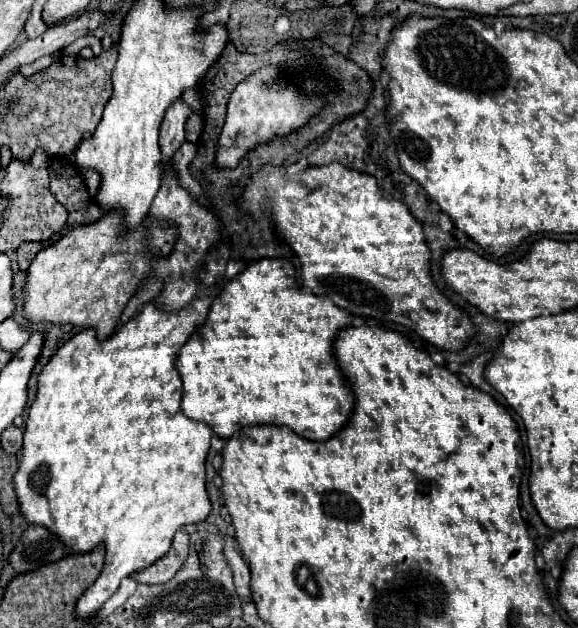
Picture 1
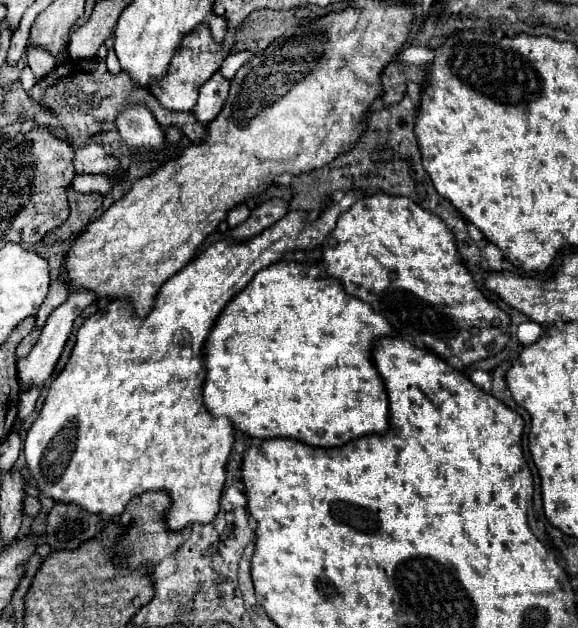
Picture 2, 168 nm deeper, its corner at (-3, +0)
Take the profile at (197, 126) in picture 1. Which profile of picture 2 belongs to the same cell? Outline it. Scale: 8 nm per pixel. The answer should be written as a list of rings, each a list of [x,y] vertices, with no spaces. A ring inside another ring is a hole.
[[[68,58],[66,62],[58,64],[54,68],[54,72],[46,74],[42,80],[36,82],[36,86],[28,92],[28,96],[38,102],[42,108],[50,110],[50,114],[54,114],[54,118],[62,124],[64,130],[64,138],[68,144],[74,146],[82,146],[86,144],[94,134],[98,132],[110,132],[114,130],[114,118],[116,112],[122,106],[136,102],[144,102],[148,108],[154,110],[156,120],[160,122],[162,128],[166,128],[168,124],[178,126],[188,138],[190,142],[202,142],[208,134],[206,126],[196,120],[196,116],[192,112],[166,112],[164,108],[160,108],[158,100],[152,98],[152,94],[140,92],[128,78],[128,74],[120,72],[120,74],[110,74],[106,68],[106,62],[100,58],[88,58],[88,60],[74,60]]]

